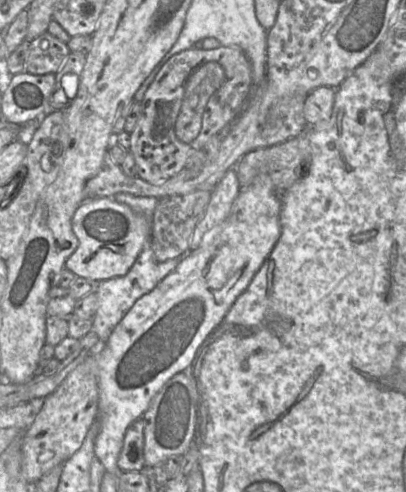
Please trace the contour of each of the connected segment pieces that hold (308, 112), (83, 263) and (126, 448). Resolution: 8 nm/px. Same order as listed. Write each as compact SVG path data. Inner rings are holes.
M320 86L312 90L306 97L303 114L308 127L324 124L332 114L336 89Z
M111 197L84 200L72 218L72 230L78 239L75 252L65 266L76 276L93 283L124 276L134 264L144 244L150 241L151 219L134 212L126 204Z
M142 417L133 421L127 428L117 466L120 472L144 469L144 421Z

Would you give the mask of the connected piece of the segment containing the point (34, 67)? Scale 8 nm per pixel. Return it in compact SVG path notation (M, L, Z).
M46 31L30 41L25 71L34 75L55 74L70 52L66 43Z

